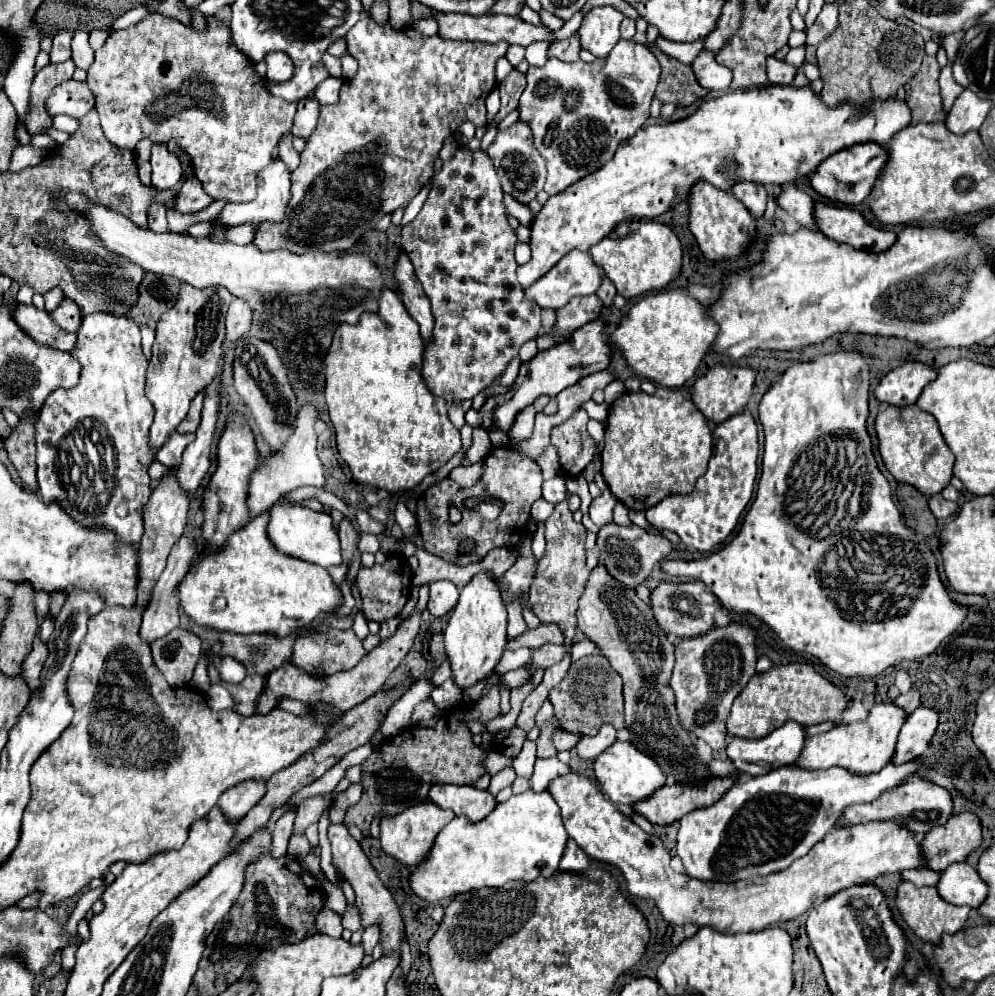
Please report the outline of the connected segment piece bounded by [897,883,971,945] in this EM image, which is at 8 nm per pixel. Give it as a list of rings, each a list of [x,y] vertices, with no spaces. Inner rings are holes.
[[[903,883],[899,889],[897,889],[897,907],[901,909],[903,913],[903,919],[907,921],[907,925],[915,931],[915,935],[919,935],[923,941],[929,941],[929,943],[941,943],[943,935],[949,933],[957,933],[963,929],[967,917],[969,917],[969,907],[955,907],[955,905],[949,905],[935,887],[917,887],[913,883]]]

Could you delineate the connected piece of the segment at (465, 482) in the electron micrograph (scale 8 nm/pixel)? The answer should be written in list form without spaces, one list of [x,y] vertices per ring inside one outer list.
[[[485,459],[475,463],[475,465],[459,465],[455,467],[451,473],[449,473],[449,479],[457,481],[461,489],[469,489],[469,487],[475,487],[481,477],[483,477],[483,469],[485,469]]]

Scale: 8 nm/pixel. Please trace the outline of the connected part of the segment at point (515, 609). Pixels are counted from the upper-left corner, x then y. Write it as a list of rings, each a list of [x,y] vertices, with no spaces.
[[[517,601],[507,605],[507,613],[509,613],[509,633],[507,633],[507,637],[513,639],[513,637],[521,635],[527,629],[527,625],[525,625],[525,621],[521,617],[521,609],[519,609]]]

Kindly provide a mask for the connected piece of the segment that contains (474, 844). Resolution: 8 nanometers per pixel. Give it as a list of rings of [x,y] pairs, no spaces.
[[[525,791],[499,803],[495,811],[479,823],[455,817],[441,833],[427,857],[411,875],[411,889],[425,901],[439,901],[479,887],[501,887],[507,881],[533,881],[539,875],[551,877],[559,871],[559,861],[567,847],[567,831],[559,805],[549,791]]]

